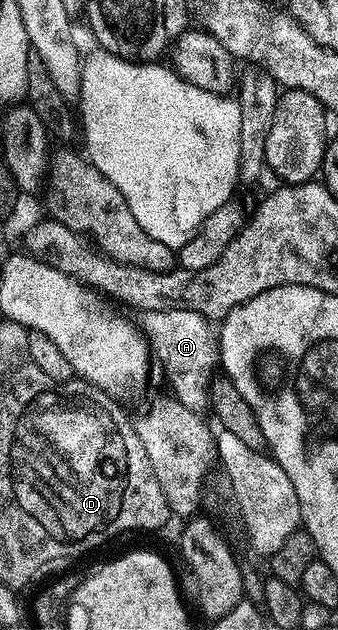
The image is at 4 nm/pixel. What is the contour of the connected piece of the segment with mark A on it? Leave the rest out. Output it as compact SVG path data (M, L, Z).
M182 308L143 312L139 319L142 328L140 331L147 341L152 359L161 363L161 368L173 387L172 395L183 406L187 406L187 410L204 413L209 406L209 381L219 364L219 344L214 329L213 332L209 329L210 321L198 312Z

